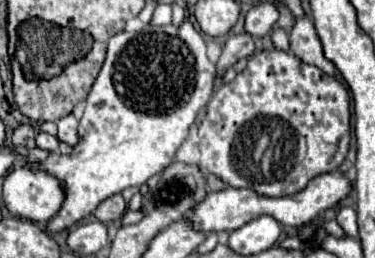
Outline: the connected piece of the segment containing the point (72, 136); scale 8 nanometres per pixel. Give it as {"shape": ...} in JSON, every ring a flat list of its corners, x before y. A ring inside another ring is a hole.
{"shape":[[73,114,61,118,59,120,59,140,65,142,65,144,69,144,69,146,77,146,81,142,77,126,79,126,79,120]]}

